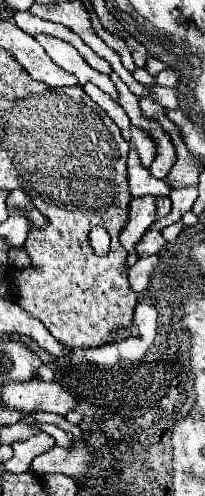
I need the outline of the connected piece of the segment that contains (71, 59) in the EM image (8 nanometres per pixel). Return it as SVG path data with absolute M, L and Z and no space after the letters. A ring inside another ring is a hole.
M38 33L34 35L34 39L46 49L46 53L52 57L52 61L56 65L60 65L64 71L72 73L80 85L86 85L86 83L94 83L98 85L104 93L108 93L112 99L118 99L118 93L116 93L116 87L112 85L112 81L108 79L108 75L102 75L98 71L94 71L82 57L80 53L66 41L58 39L58 37L52 37L52 35L46 35L46 33Z

